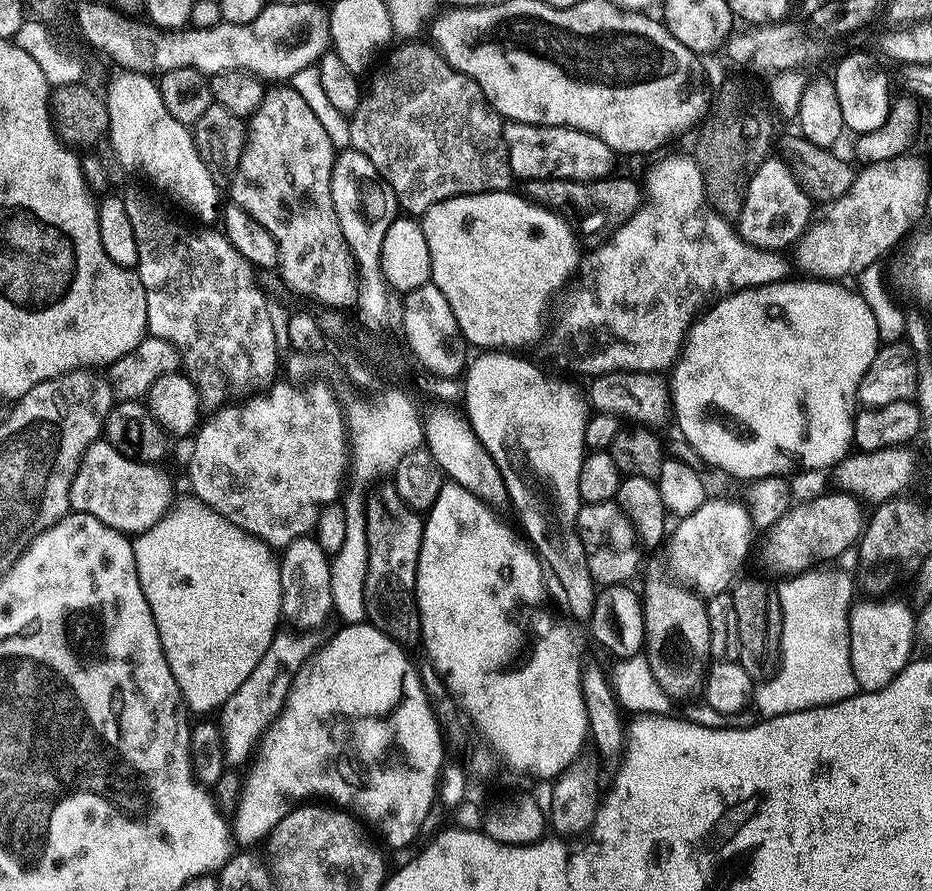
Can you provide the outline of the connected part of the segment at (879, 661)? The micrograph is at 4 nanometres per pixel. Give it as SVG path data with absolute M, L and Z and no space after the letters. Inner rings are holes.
M892 602L864 603L868 604L857 603L848 613L850 662L857 685L865 692L877 692L885 688L910 662L910 657L913 655L913 653L911 654L912 644L914 645L914 616L913 613L908 613L908 608L904 604L888 604Z

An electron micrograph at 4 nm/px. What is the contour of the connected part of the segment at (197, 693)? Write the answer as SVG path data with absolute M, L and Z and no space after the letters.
M177 499L157 524L139 533L132 549L142 594L150 602L150 614L154 614L154 626L158 626L166 662L170 662L170 674L178 682L189 713L215 713L250 678L281 627L280 561L265 540L239 528L203 501L187 499Z

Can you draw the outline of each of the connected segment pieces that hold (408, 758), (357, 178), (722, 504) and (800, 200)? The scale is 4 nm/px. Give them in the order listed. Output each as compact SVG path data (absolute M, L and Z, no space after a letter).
M367 622L349 624L341 628L341 632L334 633L324 645L320 644L311 655L311 659L298 670L280 715L273 720L271 727L259 738L254 755L246 768L248 777L246 775L243 777L240 797L235 813L230 820L230 831L237 845L252 846L248 844L254 843L255 840L263 841L271 834L278 826L278 822L282 822L282 818L286 818L286 814L290 811L288 800L308 802L313 798L323 798L325 801L355 814L369 829L377 828L381 836L379 839L385 845L388 843L389 849L407 848L412 844L411 840L423 830L424 823L427 822L428 815L432 812L432 803L434 805L437 803L440 771L446 763L446 757L444 757L446 741L426 696L425 681L420 681L420 676L416 673L411 658L408 657L411 655L401 645L395 644L389 636L382 634Z
M349 146L337 155L332 173L332 197L336 203L338 226L344 228L346 242L352 245L352 255L375 257L382 246L382 238L386 238L386 230L396 221L398 205L388 183L380 179L378 170L374 170L374 162L357 148Z
M716 498L705 499L704 504L694 510L694 514L683 517L677 523L680 525L671 529L666 540L668 568L676 575L673 577L701 598L717 596L731 589L741 575L740 567L748 556L754 533L753 522L743 503L712 499Z
M764 158L756 165L756 172L750 178L742 214L738 221L740 237L747 244L769 250L791 249L804 235L805 229L814 219L814 202L792 177L792 171L779 158Z

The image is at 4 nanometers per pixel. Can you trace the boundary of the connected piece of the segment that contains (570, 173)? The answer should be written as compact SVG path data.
M537 124L504 125L504 141L510 158L513 177L525 180L579 180L589 184L594 180L607 180L613 175L612 167L618 160L606 142L586 134L582 130L562 126L538 126Z

